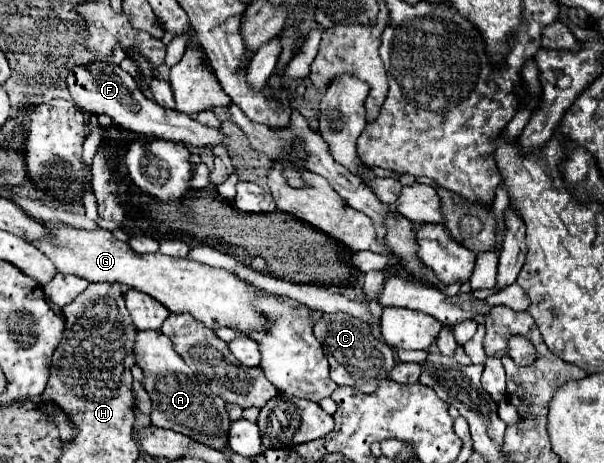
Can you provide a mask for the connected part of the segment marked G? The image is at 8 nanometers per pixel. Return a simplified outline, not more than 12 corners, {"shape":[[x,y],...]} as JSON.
{"shape":[[39,220],[61,274],[119,282],[207,328],[265,328],[221,268]]}

